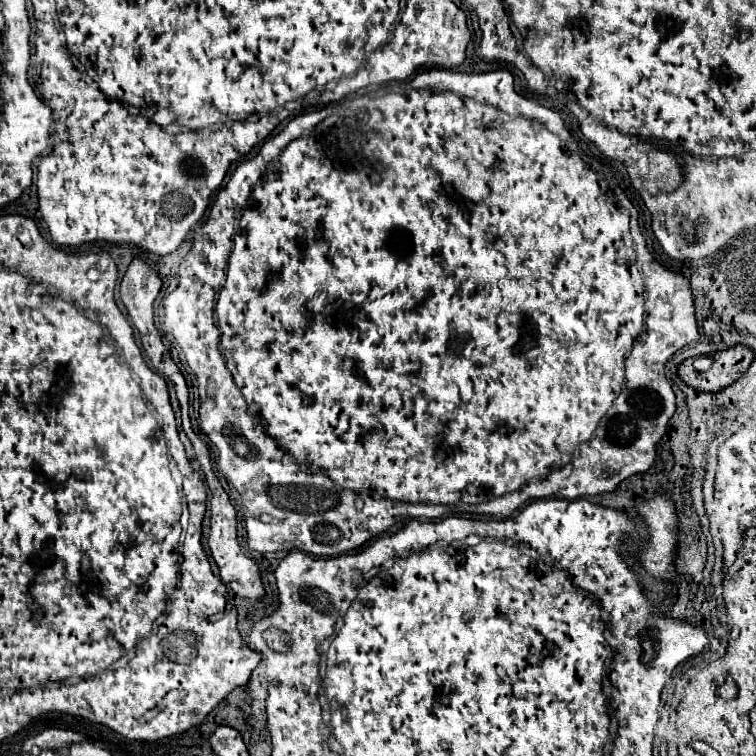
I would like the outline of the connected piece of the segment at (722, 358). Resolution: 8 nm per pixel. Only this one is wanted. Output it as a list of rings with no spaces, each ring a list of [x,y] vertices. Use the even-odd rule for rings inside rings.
[[[733,346],[729,350],[713,354],[713,364],[705,372],[693,368],[693,360],[685,360],[679,366],[679,378],[699,392],[719,392],[735,384],[753,362],[753,352],[745,346]]]

